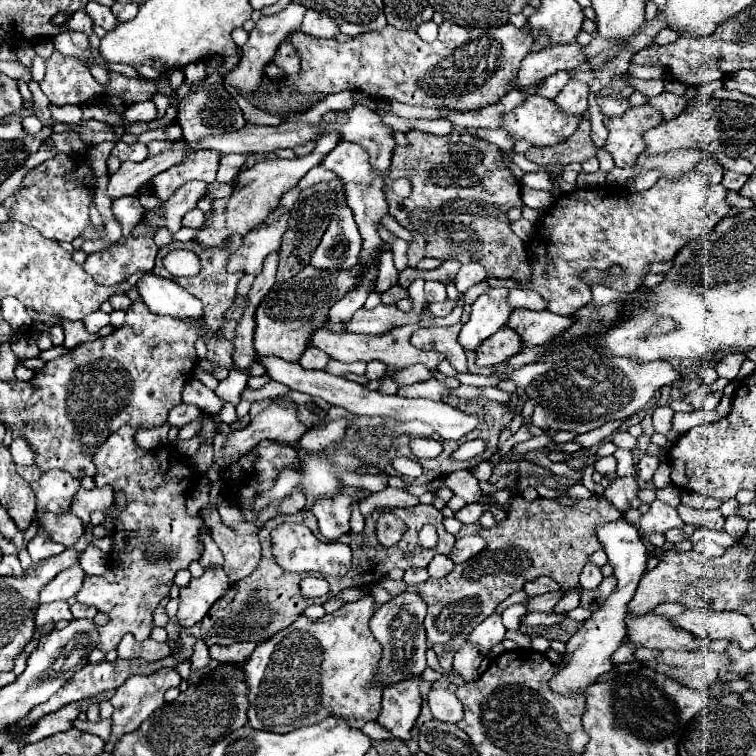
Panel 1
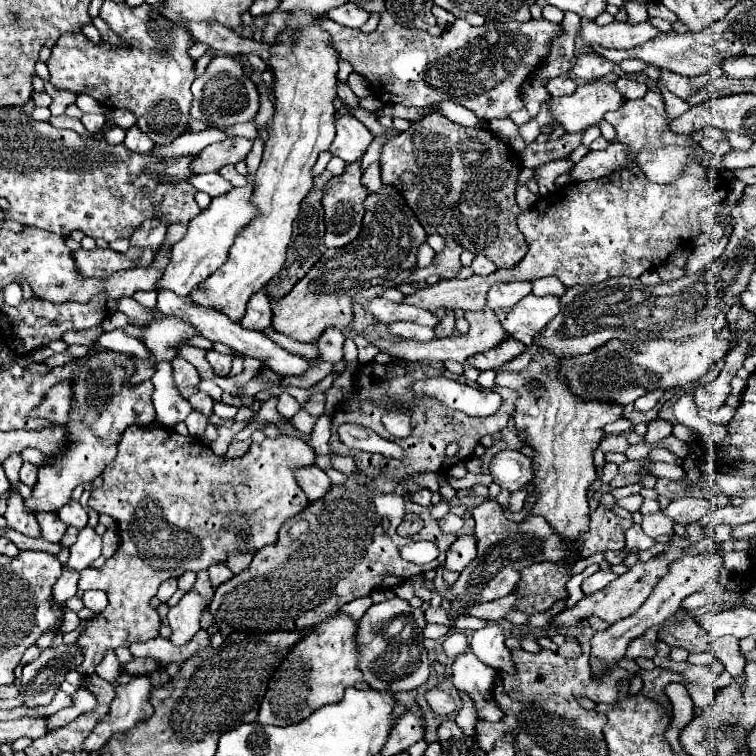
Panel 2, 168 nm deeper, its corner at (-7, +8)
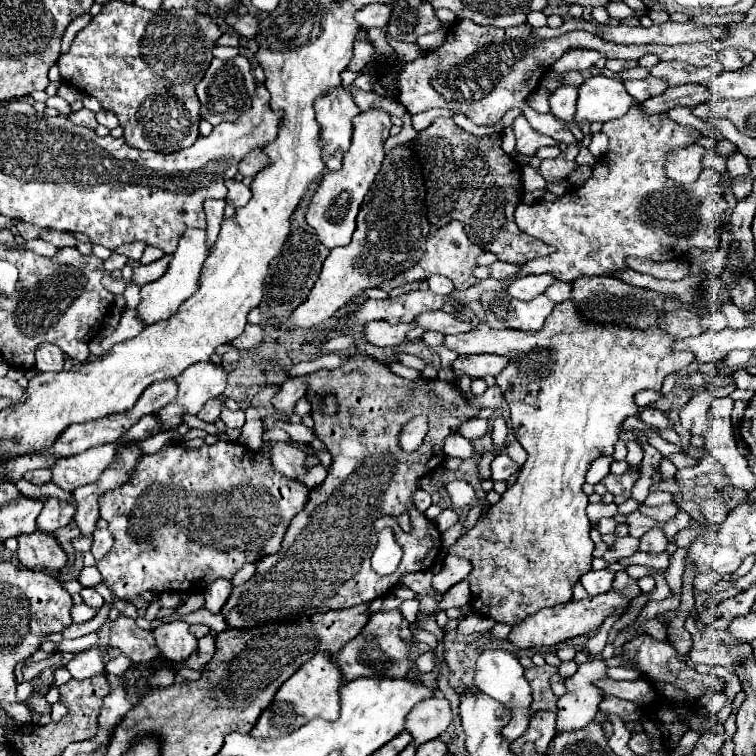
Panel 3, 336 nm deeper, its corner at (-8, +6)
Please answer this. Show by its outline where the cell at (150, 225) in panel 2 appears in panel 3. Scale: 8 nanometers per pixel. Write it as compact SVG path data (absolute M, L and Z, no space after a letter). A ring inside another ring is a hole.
M134 241L134 243L128 243L128 245L118 247L116 251L118 251L118 253L122 253L122 255L126 255L128 259L136 259L136 261L138 261L138 259L142 257L144 247L146 247L146 243L144 243L144 241Z

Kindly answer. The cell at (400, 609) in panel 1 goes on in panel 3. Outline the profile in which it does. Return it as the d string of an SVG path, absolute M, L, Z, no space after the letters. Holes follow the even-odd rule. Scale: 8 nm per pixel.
M400 609L392 611L376 611L370 615L368 623L362 631L350 639L340 653L336 653L336 663L342 669L346 681L354 681L358 677L390 677L390 679L406 679L412 671L410 647L400 637L400 623L404 615Z

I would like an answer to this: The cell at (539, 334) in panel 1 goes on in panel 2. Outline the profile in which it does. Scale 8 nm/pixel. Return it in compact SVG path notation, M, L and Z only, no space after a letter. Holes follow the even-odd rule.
M527 295L511 311L497 311L497 319L511 337L531 345L535 335L559 313L559 297Z

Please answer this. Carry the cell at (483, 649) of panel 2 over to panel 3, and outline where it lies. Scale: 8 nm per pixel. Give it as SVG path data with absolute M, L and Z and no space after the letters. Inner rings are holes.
M484 649L476 661L476 685L490 697L502 701L512 709L512 721L502 729L506 741L516 741L522 737L530 723L530 685L524 677L524 667L506 649Z

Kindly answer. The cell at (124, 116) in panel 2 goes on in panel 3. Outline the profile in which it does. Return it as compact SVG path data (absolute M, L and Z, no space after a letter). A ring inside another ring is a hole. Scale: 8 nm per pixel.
M100 109L100 111L96 113L96 119L98 119L100 125L104 125L104 127L108 127L108 129L114 129L114 127L120 125L118 117L116 117L112 111L106 111L106 109Z

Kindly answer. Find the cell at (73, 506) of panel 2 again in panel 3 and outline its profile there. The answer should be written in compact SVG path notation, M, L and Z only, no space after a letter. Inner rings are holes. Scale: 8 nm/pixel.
M70 521L66 527L58 529L58 533L54 533L54 537L56 537L58 543L62 545L62 549L66 549L66 553L74 553L72 545L70 545L70 539L74 539L74 537L78 537L78 535L80 535L80 529L78 529L76 521Z

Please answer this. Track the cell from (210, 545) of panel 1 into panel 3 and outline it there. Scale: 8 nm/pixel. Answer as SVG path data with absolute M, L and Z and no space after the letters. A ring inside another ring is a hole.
M216 579L214 583L206 585L202 595L206 599L204 607L210 611L210 613L218 613L222 609L222 605L226 603L226 597L230 595L232 591L232 583L228 579Z

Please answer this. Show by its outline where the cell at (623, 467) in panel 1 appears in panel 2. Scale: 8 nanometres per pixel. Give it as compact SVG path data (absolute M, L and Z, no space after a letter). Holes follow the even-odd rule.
M649 463L649 471L655 477L667 477L673 481L685 479L685 471L681 465L667 464L667 463Z

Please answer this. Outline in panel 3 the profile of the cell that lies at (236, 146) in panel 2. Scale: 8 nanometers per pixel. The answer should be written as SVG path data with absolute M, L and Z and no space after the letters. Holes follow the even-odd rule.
M252 149L242 161L240 161L240 165L238 165L238 171L246 177L246 175L250 175L250 177L254 177L256 173L258 173L258 169L262 169L262 165L266 165L266 161L262 161L262 149Z

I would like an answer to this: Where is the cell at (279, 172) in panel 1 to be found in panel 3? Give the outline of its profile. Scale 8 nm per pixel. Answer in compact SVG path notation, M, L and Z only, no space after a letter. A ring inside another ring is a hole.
M186 229L186 233L182 235L182 241L178 243L178 249L172 253L172 263L170 263L168 271L164 273L164 277L160 277L152 283L146 283L140 291L142 301L138 305L138 313L148 325L162 321L166 317L172 317L178 311L178 307L182 305L182 301L190 299L198 291L202 265L204 265L206 257L208 257L206 229Z

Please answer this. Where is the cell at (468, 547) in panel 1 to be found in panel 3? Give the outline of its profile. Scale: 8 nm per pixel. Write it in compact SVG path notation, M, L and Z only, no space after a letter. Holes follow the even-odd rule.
M446 555L446 559L442 561L440 573L434 575L434 589L440 591L440 593L444 593L454 583L466 579L470 575L470 571L472 571L472 567L470 567L468 559L458 557L458 555Z

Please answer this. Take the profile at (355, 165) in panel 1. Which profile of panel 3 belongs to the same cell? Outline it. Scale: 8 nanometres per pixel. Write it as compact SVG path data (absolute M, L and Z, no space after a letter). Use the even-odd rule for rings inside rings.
M334 89L334 93L326 93L326 97L318 99L316 117L322 125L324 137L324 161L328 169L340 169L346 151L352 141L352 119L360 113L352 95L348 91Z

